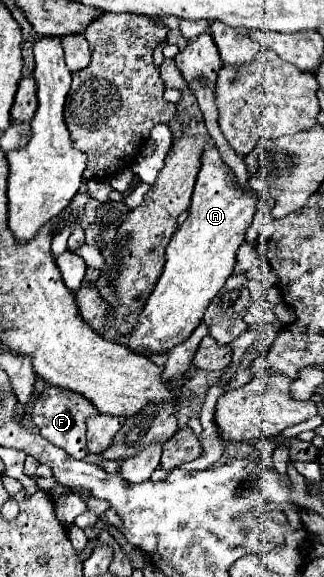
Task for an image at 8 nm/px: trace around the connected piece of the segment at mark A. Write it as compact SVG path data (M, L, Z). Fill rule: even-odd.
M216 147L206 149L202 155L202 167L192 193L192 205L188 219L174 233L166 247L164 273L156 283L154 293L138 319L136 329L130 333L128 347L136 353L166 353L172 345L178 345L200 325L202 315L218 289L230 277L236 265L236 251L246 237L246 229L252 223L258 201L268 199L268 193L246 193L234 179L232 169L220 159Z

